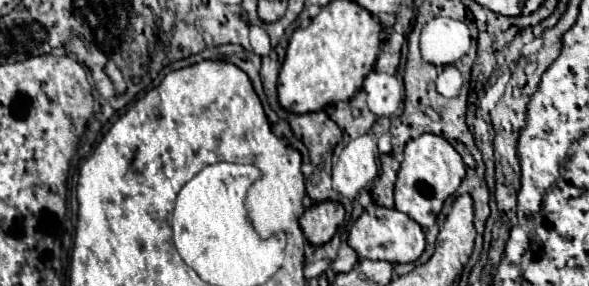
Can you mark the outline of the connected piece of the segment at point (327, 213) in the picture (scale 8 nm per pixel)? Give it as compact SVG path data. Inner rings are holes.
M319 202L305 210L305 214L299 218L299 226L303 230L303 236L309 240L309 244L319 248L335 236L343 218L345 218L345 210L341 204Z

